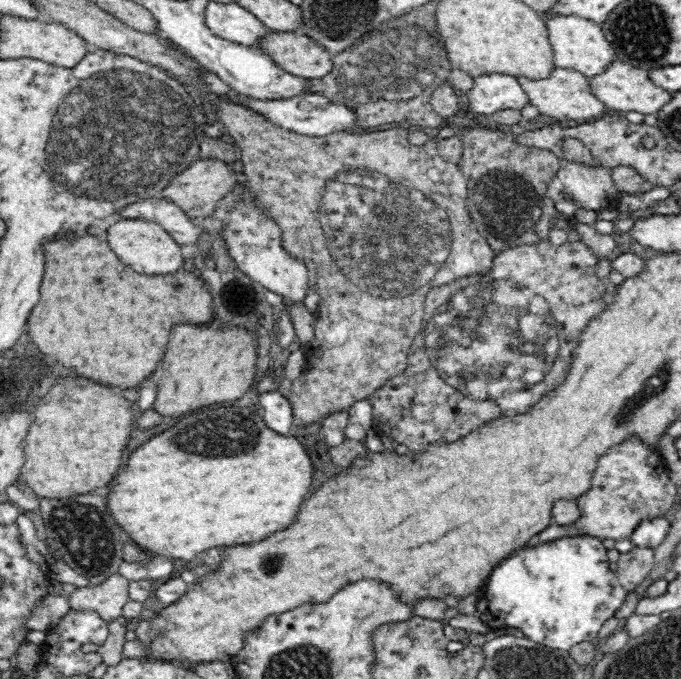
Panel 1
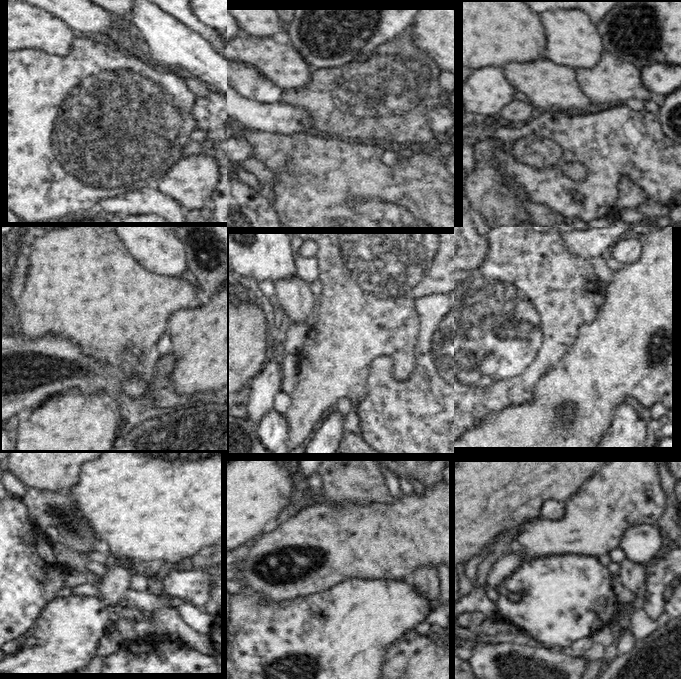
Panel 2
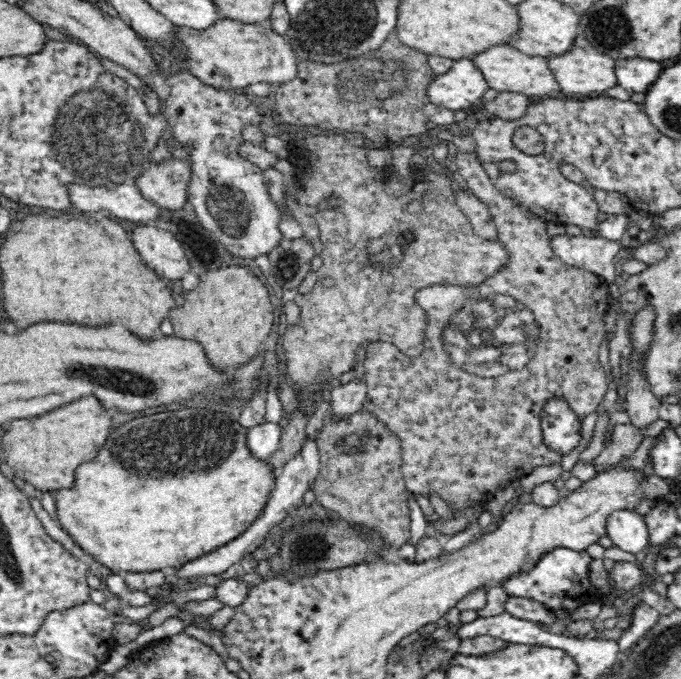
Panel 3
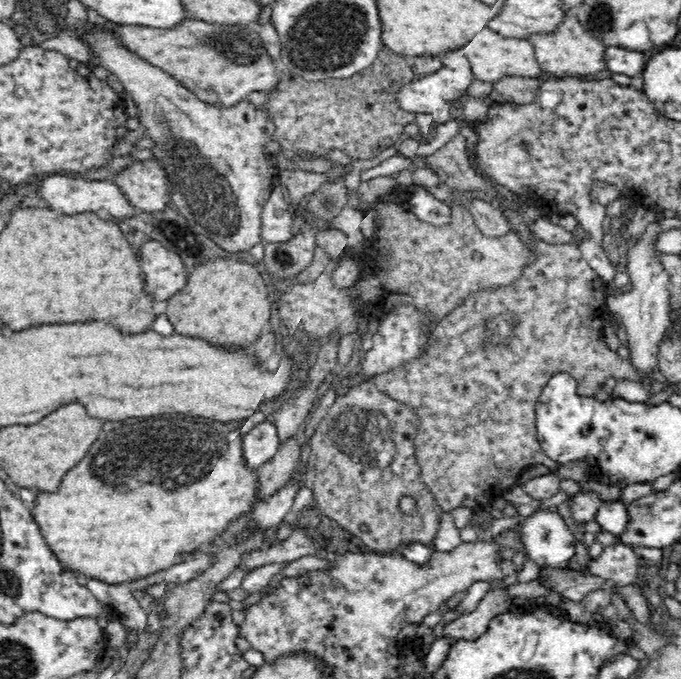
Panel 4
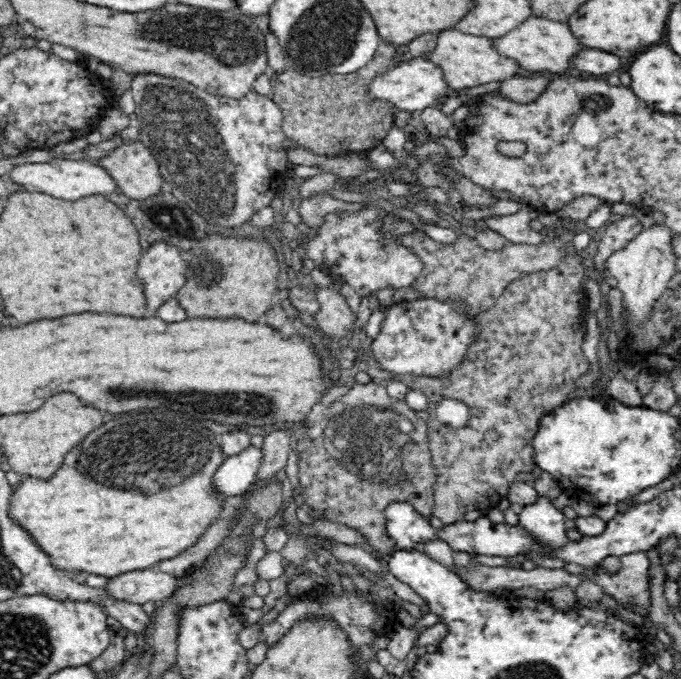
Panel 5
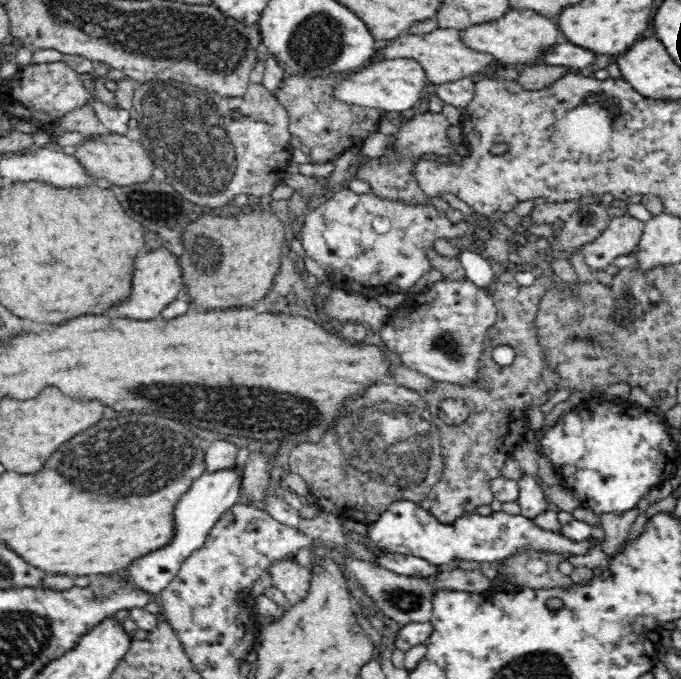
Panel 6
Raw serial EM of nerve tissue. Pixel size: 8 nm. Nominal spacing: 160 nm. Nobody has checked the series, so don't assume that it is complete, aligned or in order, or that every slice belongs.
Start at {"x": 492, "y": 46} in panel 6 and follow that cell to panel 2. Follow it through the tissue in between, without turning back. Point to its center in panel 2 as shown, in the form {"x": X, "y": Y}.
{"x": 614, "y": 81}

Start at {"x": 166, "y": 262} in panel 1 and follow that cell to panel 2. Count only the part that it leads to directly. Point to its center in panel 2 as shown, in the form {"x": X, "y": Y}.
{"x": 162, "y": 252}

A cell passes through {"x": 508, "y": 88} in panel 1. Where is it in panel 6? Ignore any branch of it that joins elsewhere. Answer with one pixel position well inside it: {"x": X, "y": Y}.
{"x": 396, "y": 85}

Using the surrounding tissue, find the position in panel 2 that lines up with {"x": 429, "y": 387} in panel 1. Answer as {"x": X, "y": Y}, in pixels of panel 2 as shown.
{"x": 430, "y": 395}

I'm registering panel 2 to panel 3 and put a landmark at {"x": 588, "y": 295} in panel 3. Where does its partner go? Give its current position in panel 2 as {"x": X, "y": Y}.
{"x": 578, "y": 289}

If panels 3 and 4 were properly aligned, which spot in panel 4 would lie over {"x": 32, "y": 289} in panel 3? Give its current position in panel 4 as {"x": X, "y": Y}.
{"x": 28, "y": 297}

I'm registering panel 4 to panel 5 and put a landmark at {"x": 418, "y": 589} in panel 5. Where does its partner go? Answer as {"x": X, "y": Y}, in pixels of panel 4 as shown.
{"x": 422, "y": 581}

